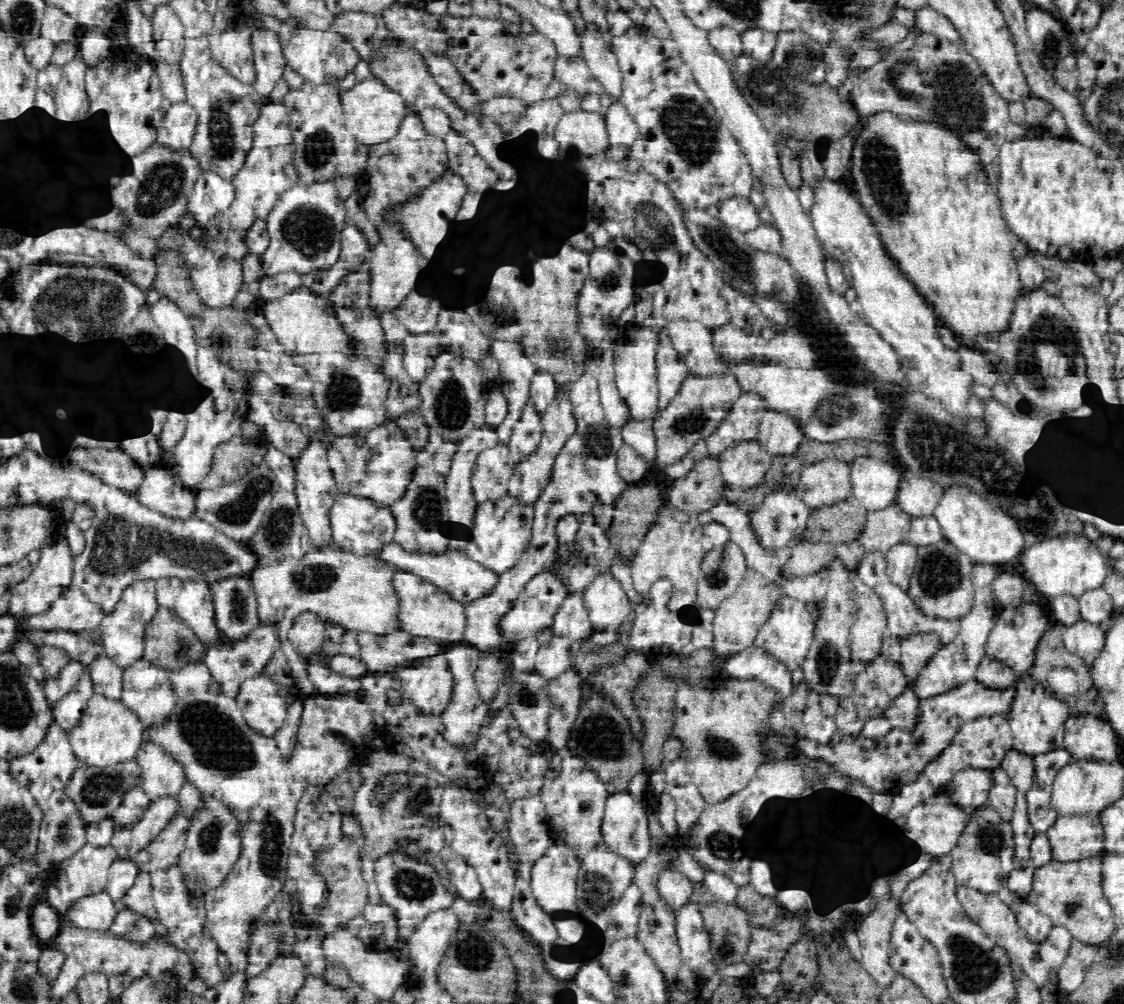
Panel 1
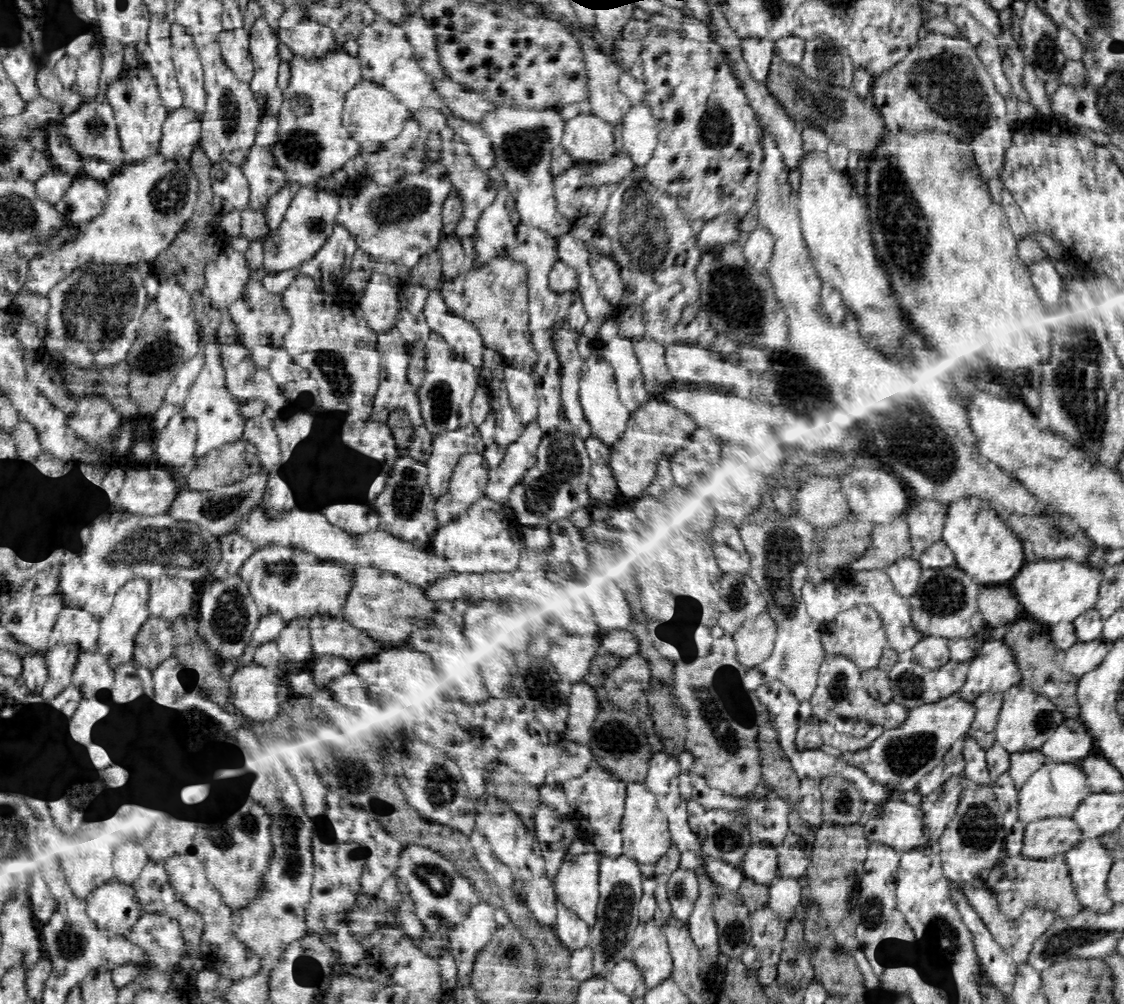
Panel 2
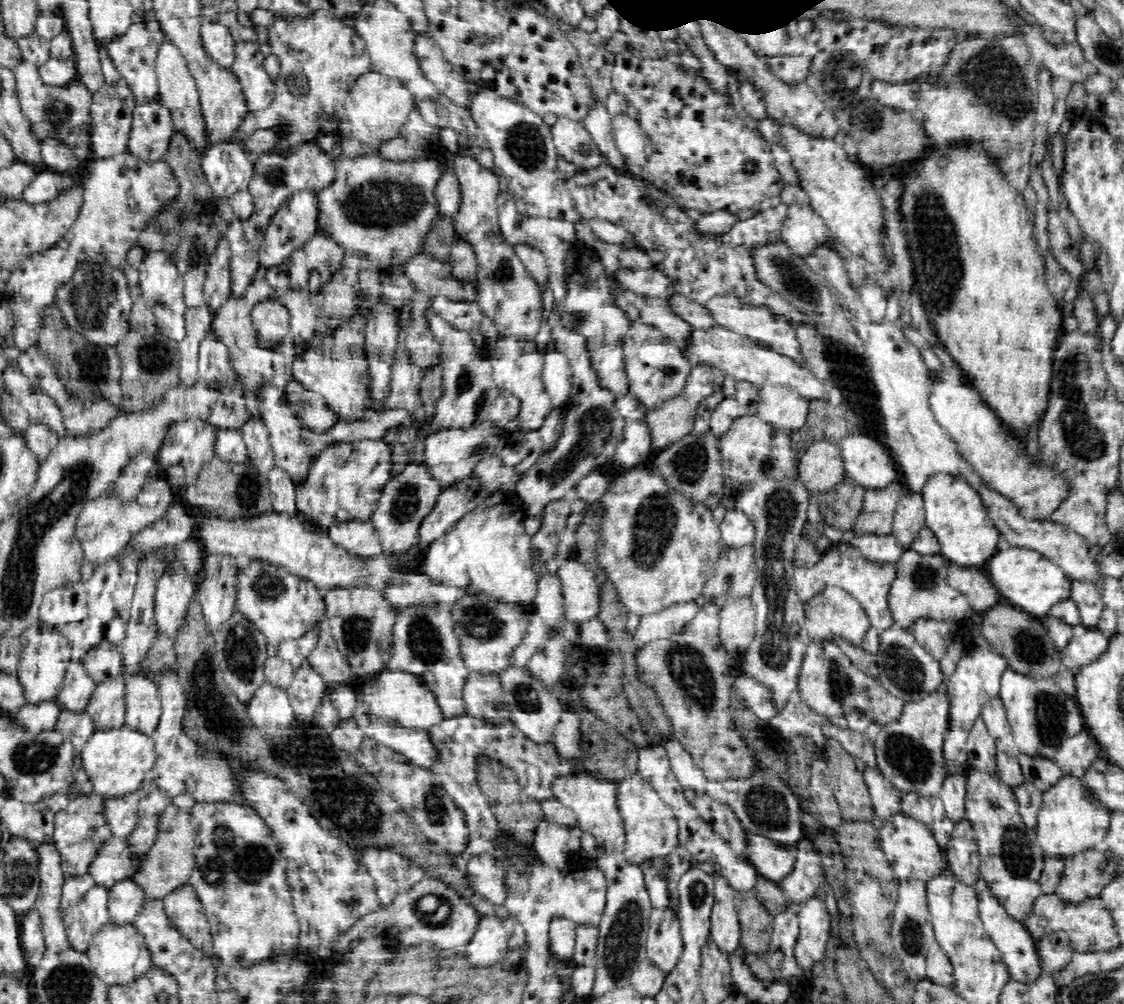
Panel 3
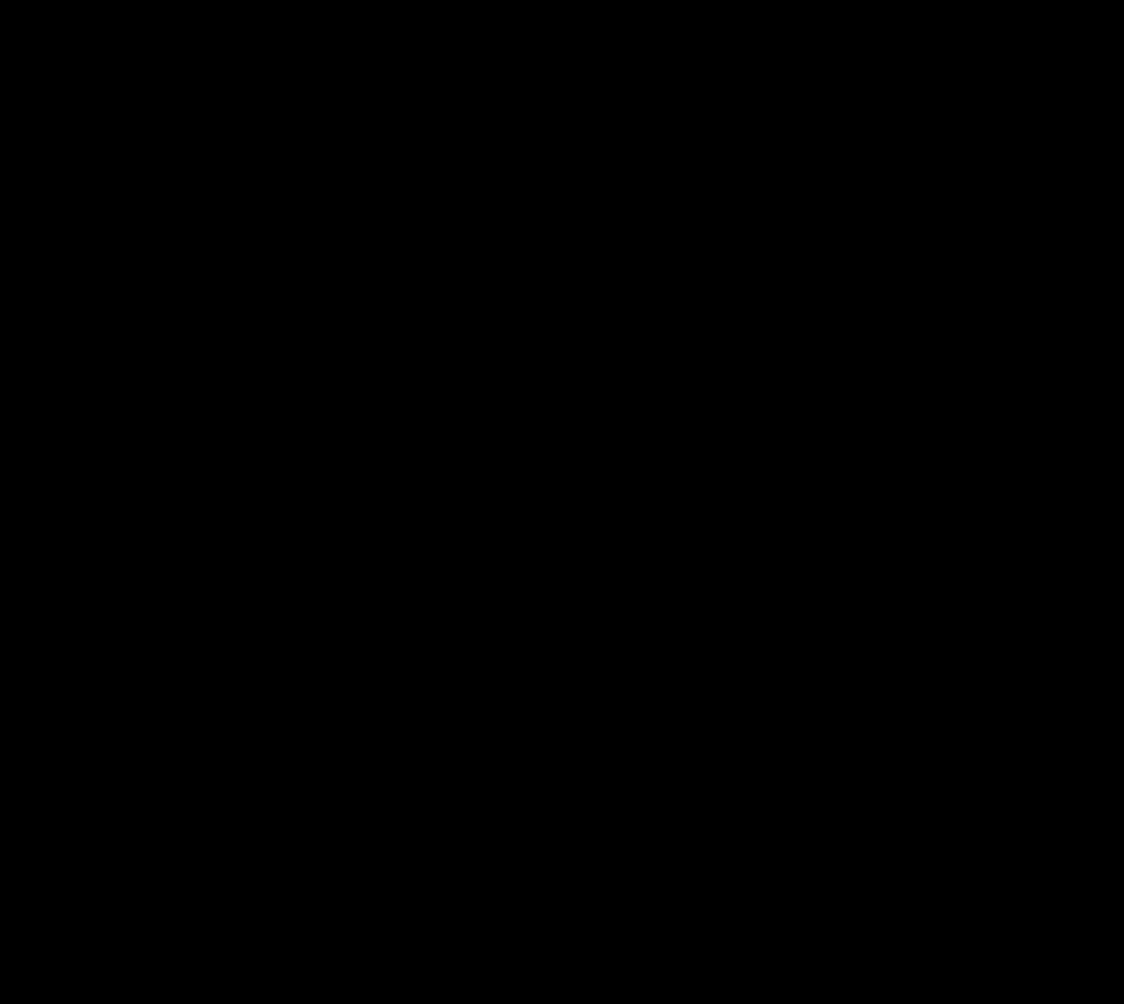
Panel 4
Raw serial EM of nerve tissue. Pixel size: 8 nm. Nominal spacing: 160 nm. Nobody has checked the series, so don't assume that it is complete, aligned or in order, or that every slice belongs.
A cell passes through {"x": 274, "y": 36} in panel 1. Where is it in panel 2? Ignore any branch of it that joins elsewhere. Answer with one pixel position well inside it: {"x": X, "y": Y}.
{"x": 263, "y": 43}

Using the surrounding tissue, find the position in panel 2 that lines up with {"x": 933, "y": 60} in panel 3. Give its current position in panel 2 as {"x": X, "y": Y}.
{"x": 908, "y": 69}

